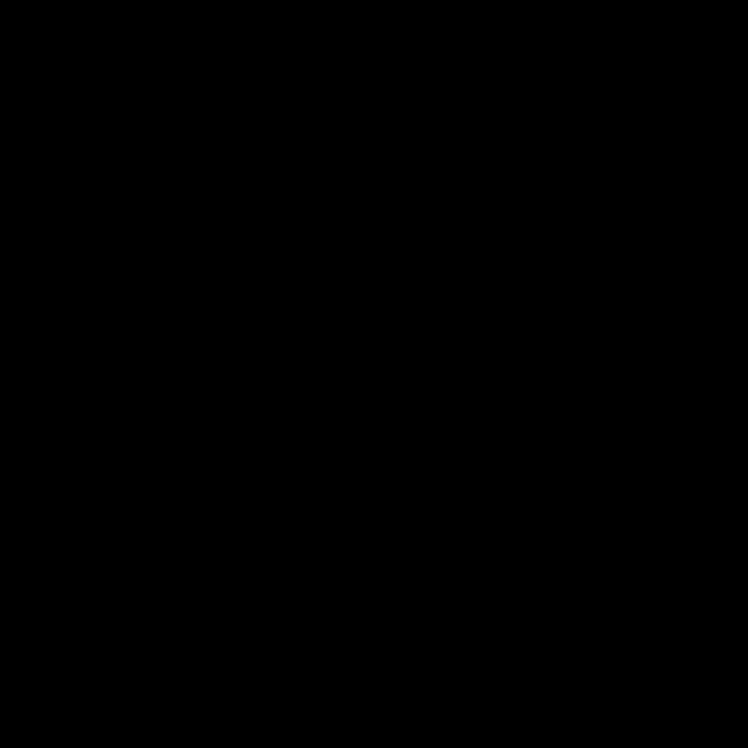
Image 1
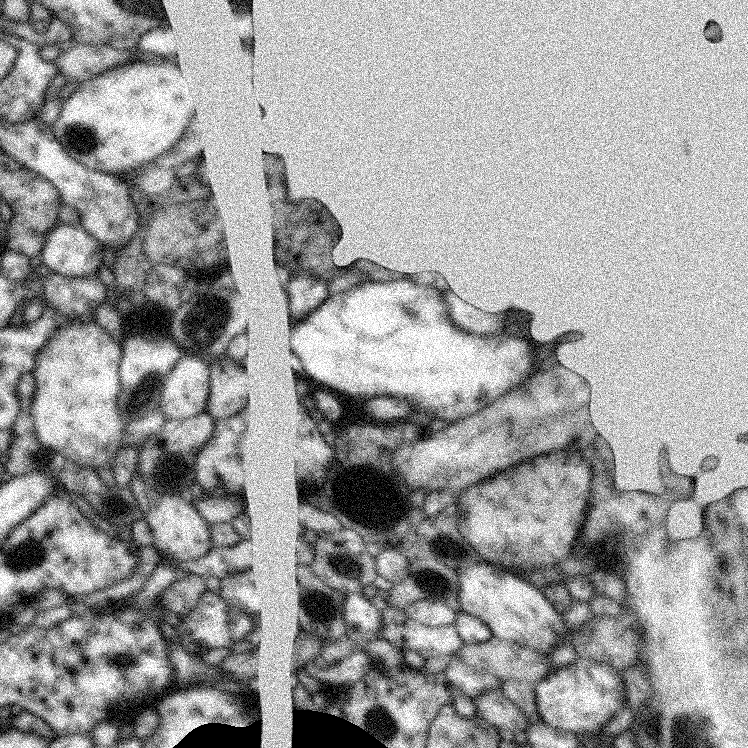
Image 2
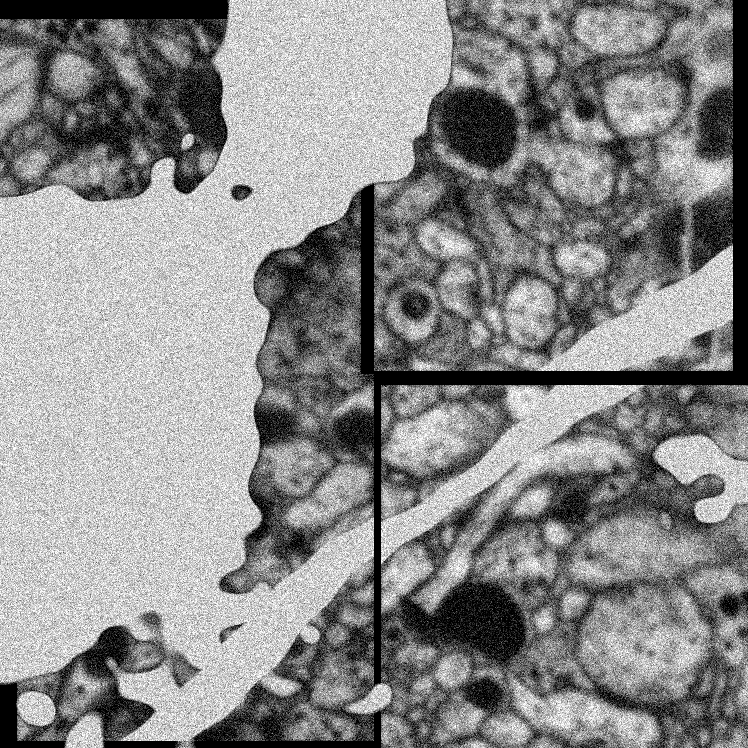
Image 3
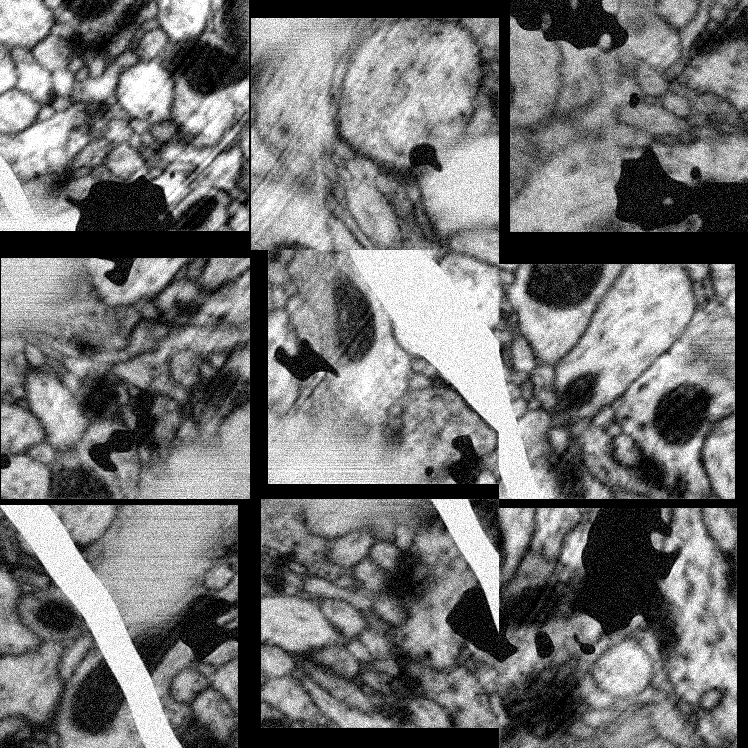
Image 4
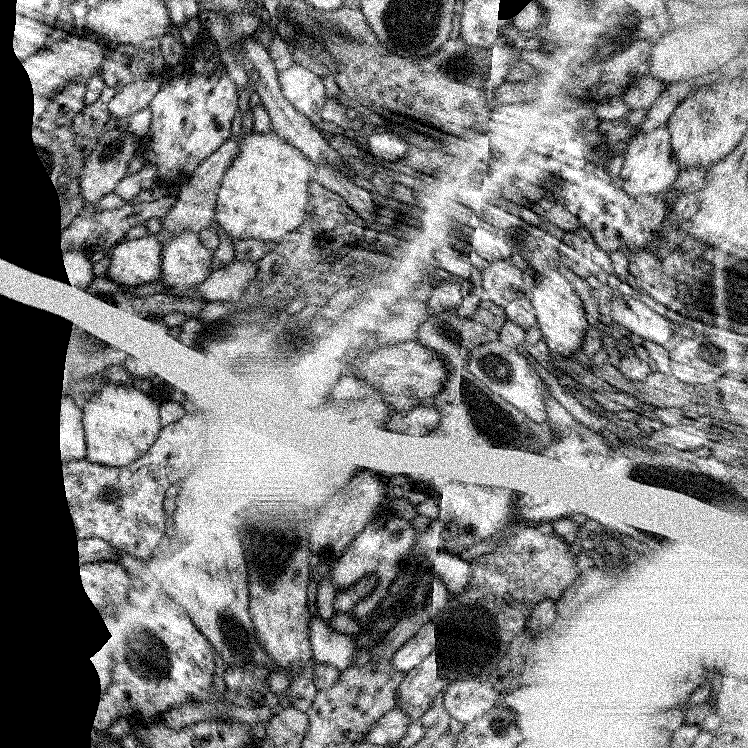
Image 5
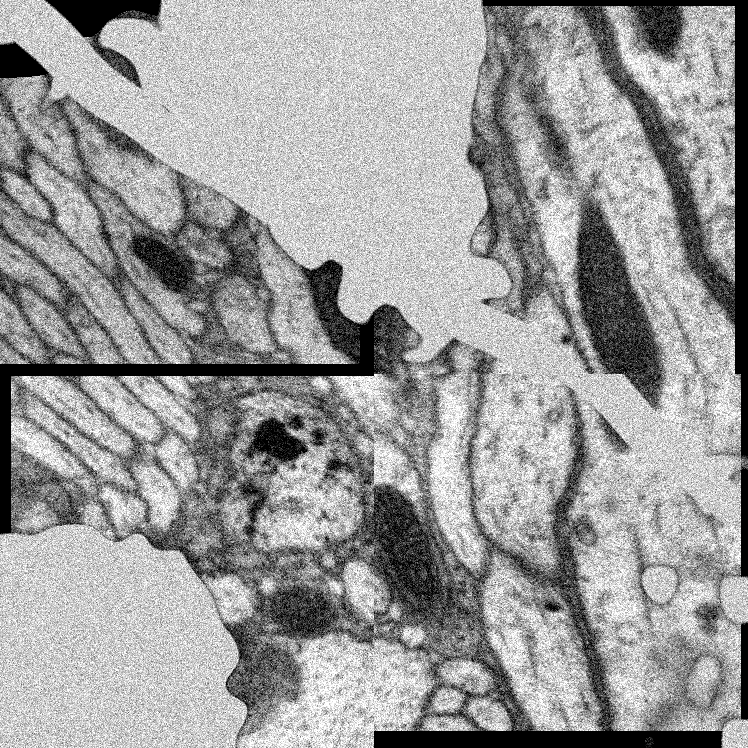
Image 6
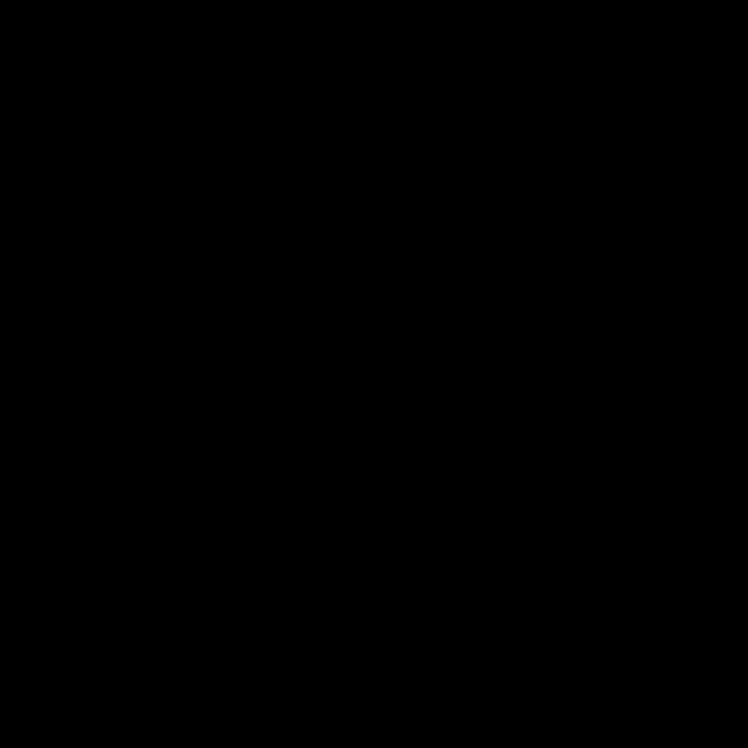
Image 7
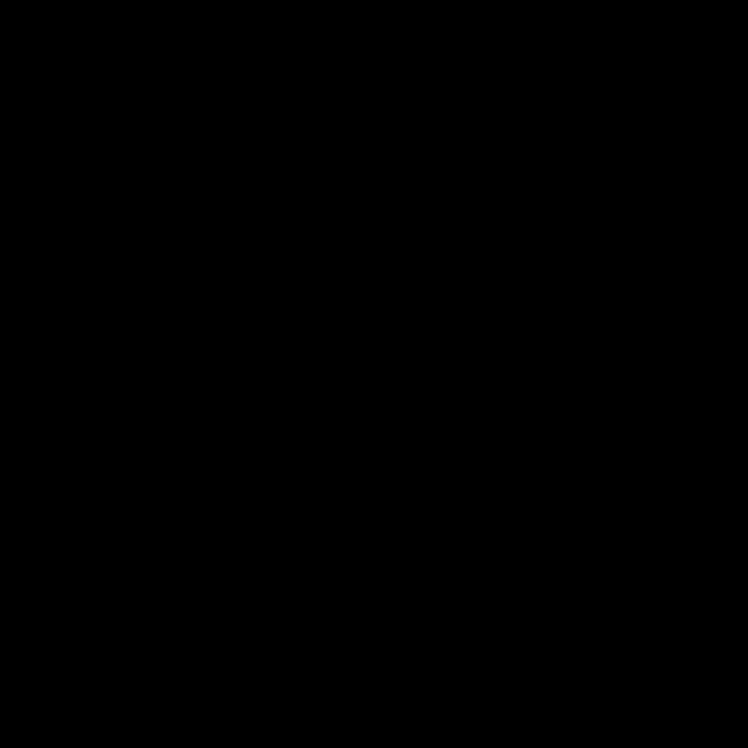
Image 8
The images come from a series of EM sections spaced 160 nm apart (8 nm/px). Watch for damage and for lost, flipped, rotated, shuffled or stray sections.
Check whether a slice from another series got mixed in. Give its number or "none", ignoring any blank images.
6

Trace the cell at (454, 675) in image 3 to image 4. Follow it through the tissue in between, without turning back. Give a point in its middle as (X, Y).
(348, 619)

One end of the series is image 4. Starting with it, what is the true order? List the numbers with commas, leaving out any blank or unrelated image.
4, 5, 3, 2

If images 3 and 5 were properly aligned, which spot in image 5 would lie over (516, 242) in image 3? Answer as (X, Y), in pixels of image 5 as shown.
(555, 273)

